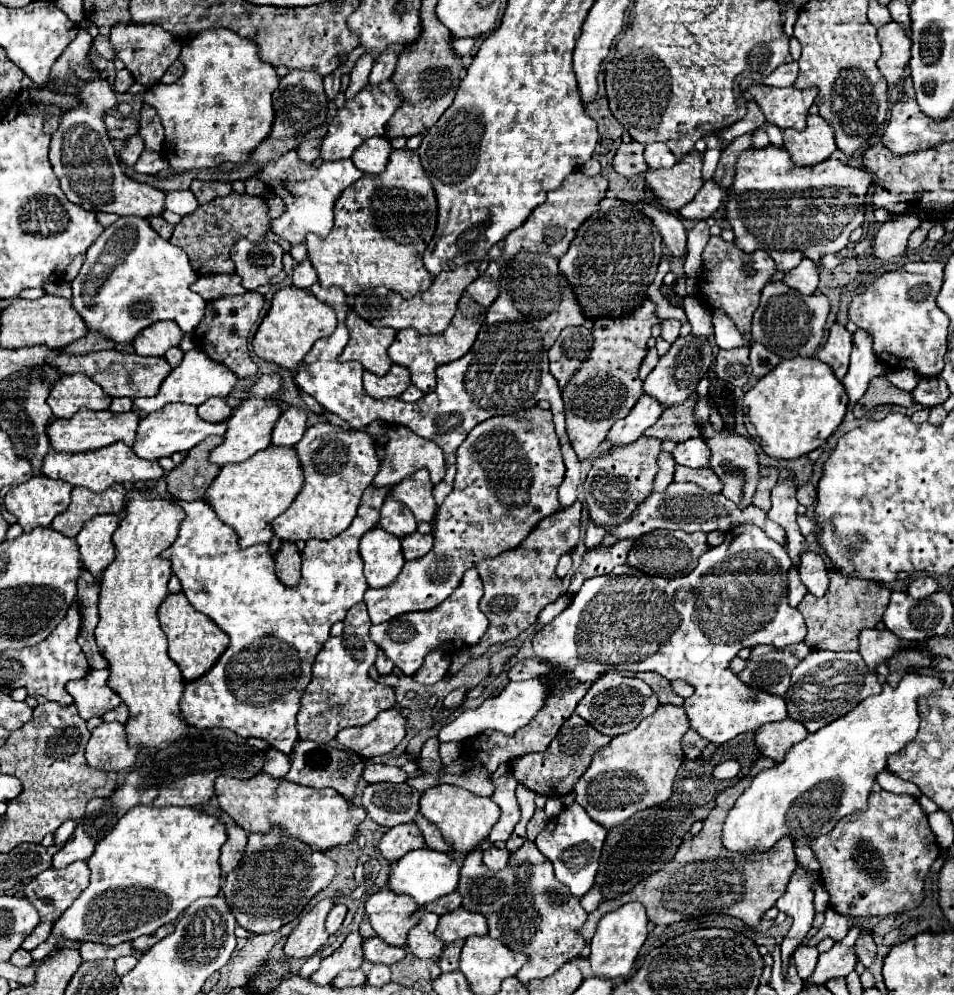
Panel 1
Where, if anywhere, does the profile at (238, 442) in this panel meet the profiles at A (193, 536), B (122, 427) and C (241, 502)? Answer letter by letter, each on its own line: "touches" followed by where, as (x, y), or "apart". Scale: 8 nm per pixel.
A: apart
B: apart
C: touches (247, 458)

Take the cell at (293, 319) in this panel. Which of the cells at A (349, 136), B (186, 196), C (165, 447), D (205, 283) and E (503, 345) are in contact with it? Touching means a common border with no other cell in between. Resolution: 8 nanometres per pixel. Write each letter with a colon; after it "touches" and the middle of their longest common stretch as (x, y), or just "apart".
A: apart
B: apart
C: apart
D: apart
E: touches (322, 337)

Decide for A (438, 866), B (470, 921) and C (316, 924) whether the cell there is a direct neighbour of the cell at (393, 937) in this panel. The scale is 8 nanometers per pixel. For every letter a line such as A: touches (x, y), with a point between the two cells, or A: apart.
A: touches (402, 895)
B: apart
C: apart

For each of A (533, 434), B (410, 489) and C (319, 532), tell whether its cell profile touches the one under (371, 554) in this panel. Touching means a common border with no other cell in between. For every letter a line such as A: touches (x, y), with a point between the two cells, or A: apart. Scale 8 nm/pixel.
A: touches (392, 581)
B: apart
C: apart

